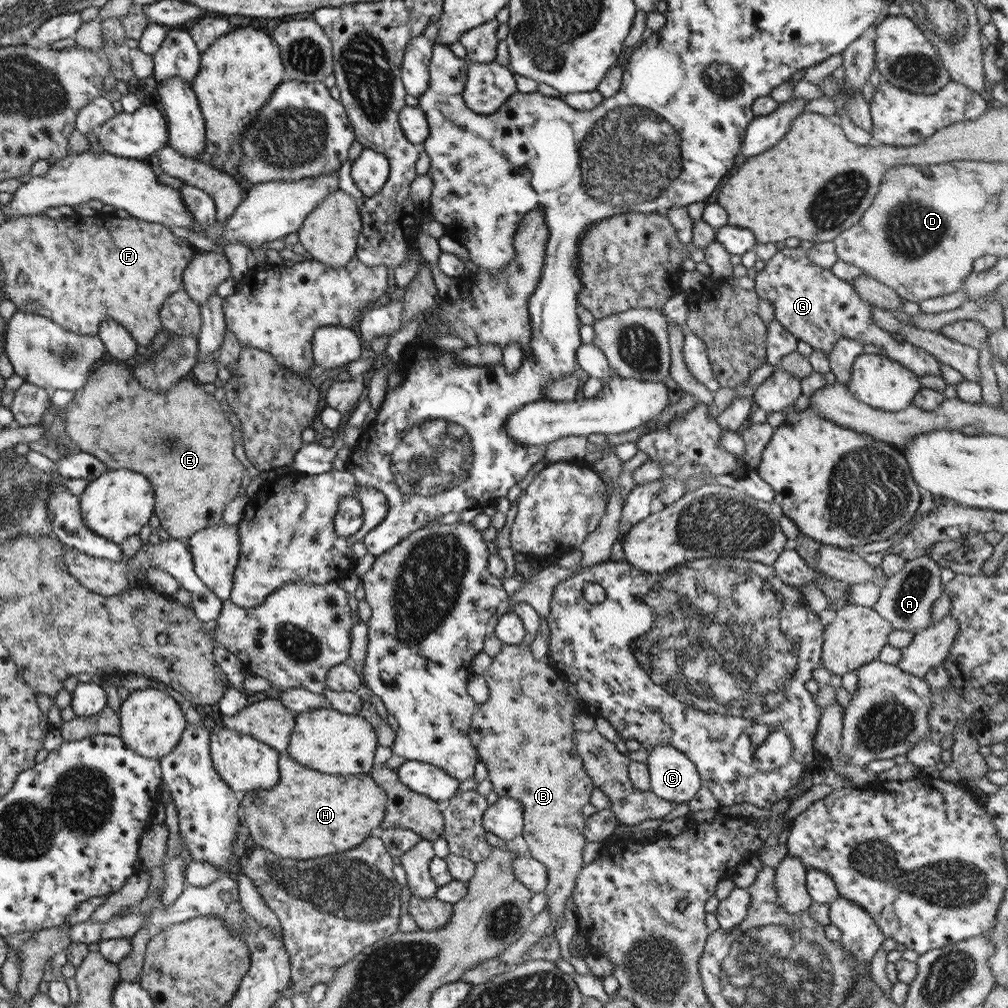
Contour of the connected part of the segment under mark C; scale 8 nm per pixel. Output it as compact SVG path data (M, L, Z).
M671 745L647 750L649 791L669 802L687 802L702 785L695 765Z

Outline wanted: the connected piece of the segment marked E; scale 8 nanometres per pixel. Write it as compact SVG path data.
M113 361L102 362L100 366L93 368L85 376L85 385L80 390L74 392L71 401L64 407L64 416L62 418L64 419L65 435L75 442L75 447L78 450L97 458L108 469L136 471L139 474L143 474L149 480L151 488L153 488L153 494L155 494L155 503L153 503L154 515L157 516L160 527L167 531L170 539L185 541L199 530L217 525L220 522L221 515L223 515L225 504L233 500L242 491L240 484L245 469L233 455L233 447L237 442L231 437L233 426L227 422L223 410L219 408L218 402L211 394L206 394L202 390L202 384L194 378L179 380L167 392L155 391L153 388L143 389L139 382L137 382L137 378L133 378L131 367L124 367L123 365L113 363Z

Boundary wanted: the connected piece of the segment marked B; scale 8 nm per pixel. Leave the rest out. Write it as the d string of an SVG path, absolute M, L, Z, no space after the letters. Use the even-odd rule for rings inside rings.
M521 642L515 645L502 644L501 650L495 656L492 657L491 665L485 670L481 677L485 679L487 683L487 689L489 689L489 698L483 702L483 704L477 705L476 710L471 714L471 722L469 722L469 736L471 739L471 745L475 748L475 756L477 760L481 761L487 769L487 778L489 778L492 788L497 797L507 797L517 799L522 806L522 836L520 842L522 843L524 850L527 855L537 859L545 866L547 874L547 885L544 889L545 898L547 903L545 904L545 911L549 914L549 926L544 935L550 935L555 937L555 928L559 926L559 920L563 918L563 913L565 912L565 903L567 899L570 898L572 894L574 883L578 877L578 873L583 866L581 861L581 852L583 846L586 844L584 834L582 832L583 825L585 825L585 816L581 814L581 807L585 803L589 803L589 795L591 795L591 790L594 788L594 784L591 782L588 774L583 770L583 762L575 750L575 742L573 742L573 719L577 713L583 713L590 709L587 706L581 704L573 695L570 694L568 688L564 682L557 676L555 670L551 668L550 663L543 663L536 660L531 651L529 651L529 646Z

